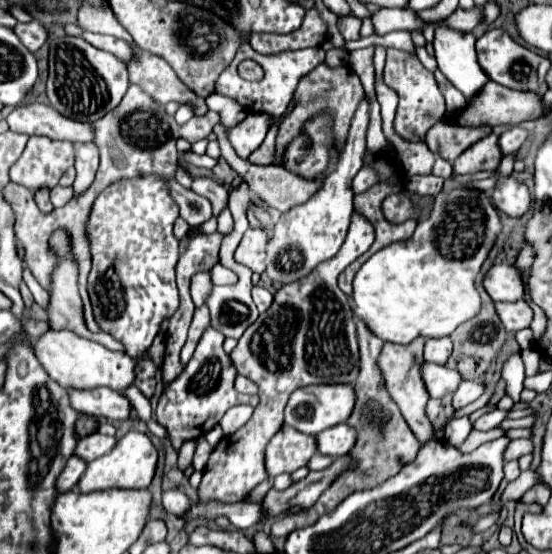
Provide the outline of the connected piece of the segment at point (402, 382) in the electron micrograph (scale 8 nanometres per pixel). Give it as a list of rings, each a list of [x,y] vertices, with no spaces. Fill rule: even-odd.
[[[417,337],[415,341],[407,343],[407,345],[395,345],[395,343],[383,343],[383,349],[379,353],[379,371],[383,371],[383,381],[387,387],[389,397],[393,397],[395,405],[399,407],[399,411],[403,413],[403,419],[407,421],[407,425],[411,427],[411,431],[415,433],[415,437],[421,443],[427,443],[431,439],[433,427],[429,423],[429,419],[425,417],[425,403],[429,399],[429,393],[423,385],[423,375],[421,375],[421,367],[425,365],[423,359],[423,337]]]

